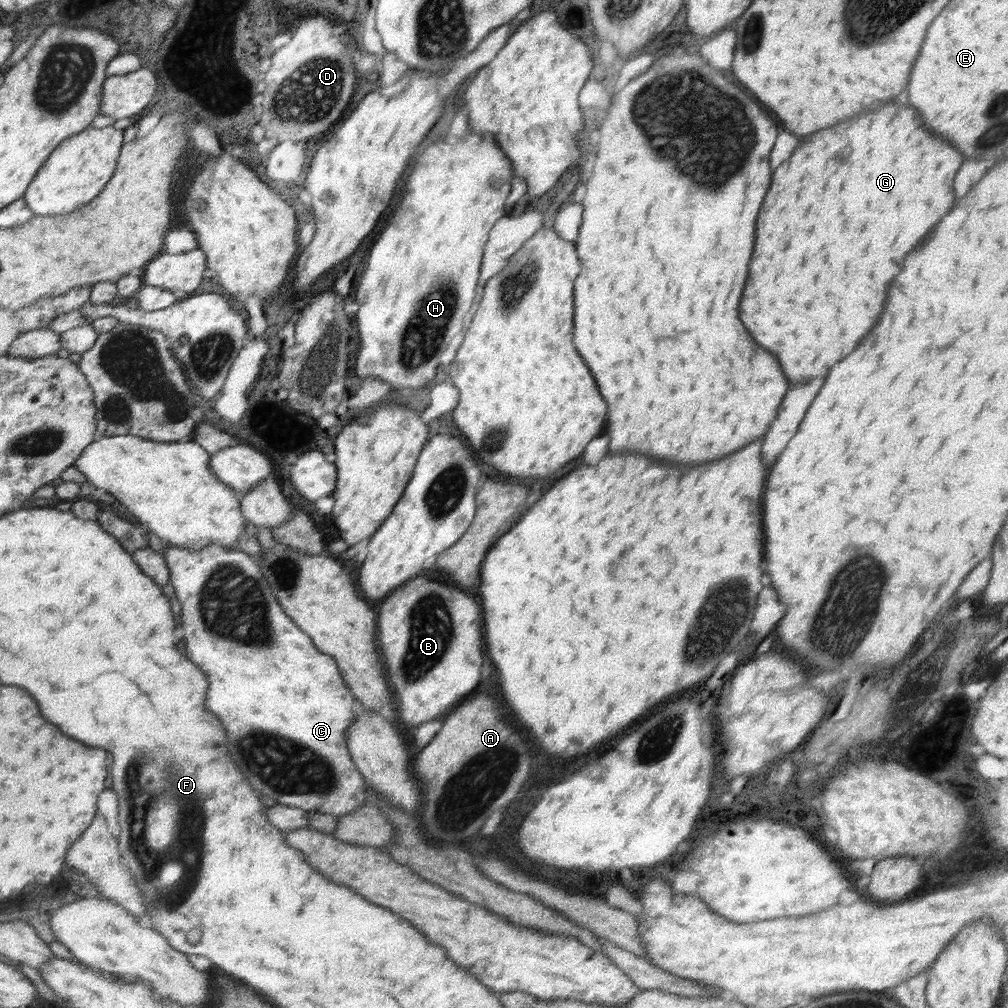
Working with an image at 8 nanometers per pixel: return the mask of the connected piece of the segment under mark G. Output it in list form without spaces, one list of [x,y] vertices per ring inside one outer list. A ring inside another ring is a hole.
[[[892,100],[880,105],[874,112],[864,112],[864,114],[844,120],[836,126],[830,126],[830,128],[818,130],[816,134],[806,136],[800,142],[800,146],[794,150],[794,154],[778,166],[778,170],[772,176],[774,178],[772,186],[764,198],[764,204],[762,204],[756,220],[756,248],[754,248],[754,256],[752,256],[754,260],[750,262],[750,268],[748,268],[746,288],[742,294],[740,320],[746,324],[752,338],[760,346],[764,346],[766,350],[770,350],[772,354],[776,354],[780,358],[782,370],[784,370],[786,378],[790,380],[790,384],[801,383],[814,376],[826,376],[830,372],[830,368],[836,362],[840,362],[842,358],[846,358],[846,354],[850,354],[850,350],[854,350],[854,346],[860,342],[860,338],[866,332],[870,332],[870,328],[874,326],[874,322],[882,310],[882,302],[886,300],[886,288],[888,288],[890,280],[898,274],[900,264],[906,254],[918,246],[926,236],[926,232],[930,231],[934,224],[938,224],[954,206],[955,196],[952,182],[963,162],[964,156],[948,139],[928,131],[922,125],[922,117],[920,117],[918,109],[910,106],[900,107],[896,100]],[[846,150],[850,150],[850,154],[846,158],[842,158],[842,154]]]

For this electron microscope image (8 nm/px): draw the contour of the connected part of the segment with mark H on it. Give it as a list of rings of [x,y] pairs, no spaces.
[[[469,132],[463,139],[458,139],[454,143],[446,143],[445,139],[436,139],[428,148],[418,156],[411,174],[406,180],[404,186],[404,196],[398,204],[398,208],[394,210],[394,216],[390,218],[390,224],[382,230],[378,242],[372,246],[370,256],[368,256],[368,266],[366,266],[366,274],[362,276],[360,285],[356,288],[355,303],[358,304],[357,313],[353,316],[355,324],[355,334],[359,336],[360,350],[356,359],[354,368],[356,375],[360,378],[374,376],[386,383],[390,383],[392,388],[419,388],[427,386],[430,380],[436,376],[436,372],[440,366],[440,356],[446,350],[448,342],[462,330],[464,324],[464,316],[470,310],[470,306],[474,304],[476,298],[476,280],[478,280],[478,266],[482,260],[482,248],[488,240],[488,232],[490,228],[504,216],[504,208],[506,208],[506,196],[510,192],[510,182],[514,177],[512,161],[506,157],[506,153],[496,145],[496,137],[492,133],[474,133]]]

